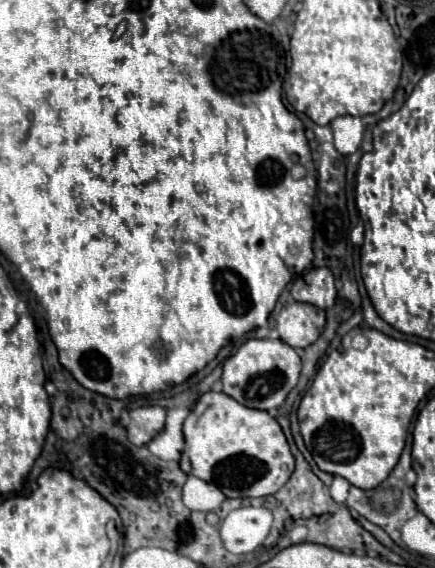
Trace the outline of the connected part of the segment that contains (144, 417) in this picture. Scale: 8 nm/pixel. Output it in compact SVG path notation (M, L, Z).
M143 406L129 412L131 420L127 426L127 436L137 446L149 444L165 426L167 410L161 406Z

